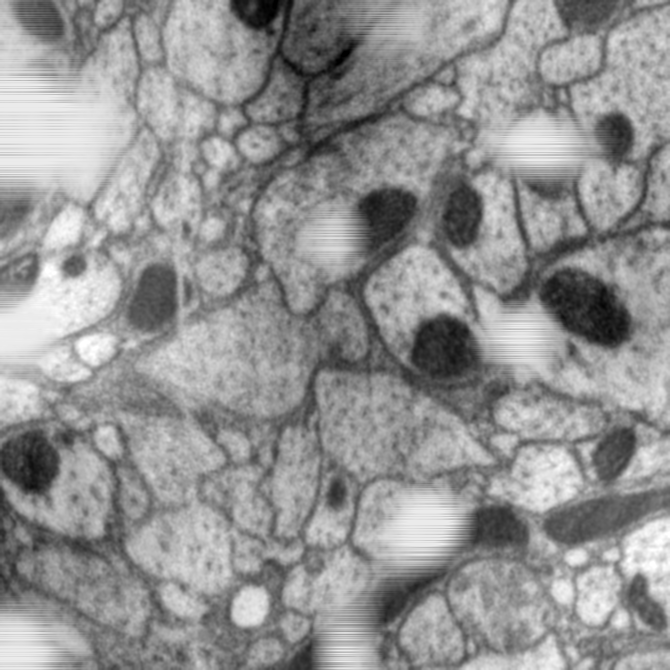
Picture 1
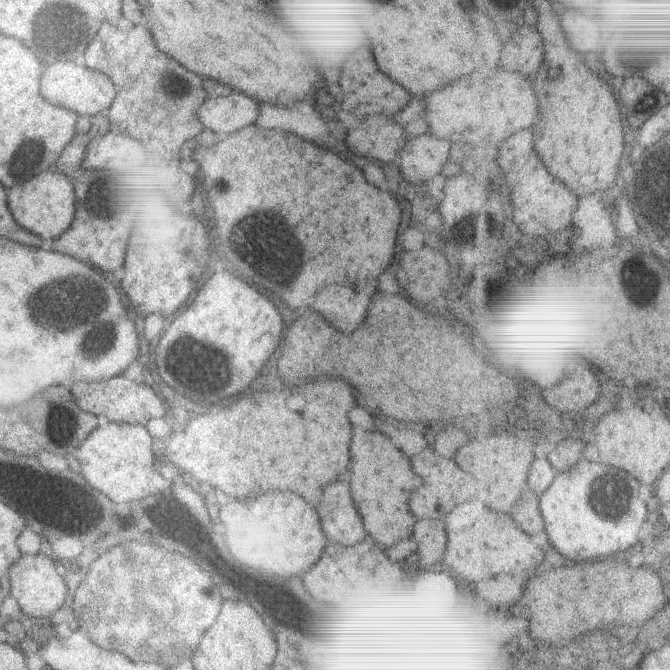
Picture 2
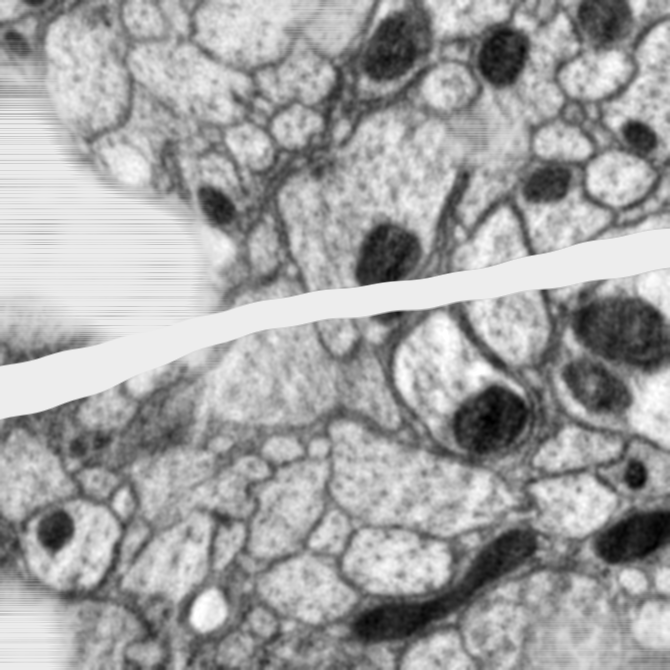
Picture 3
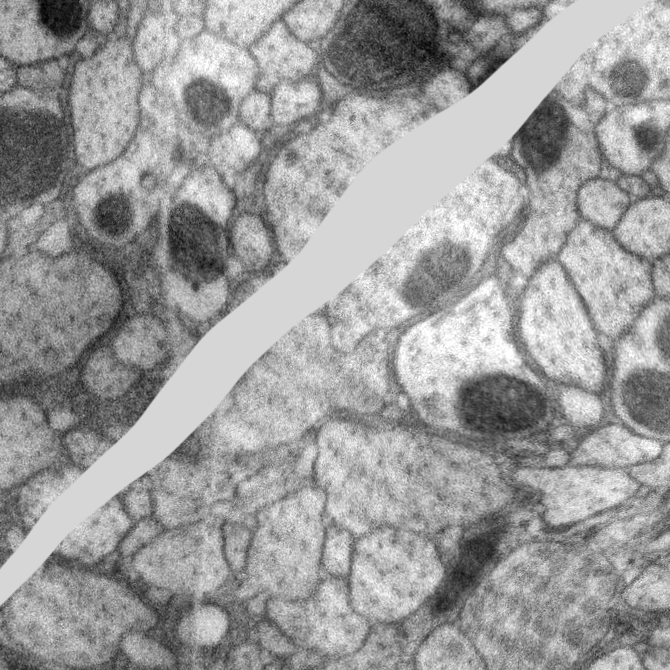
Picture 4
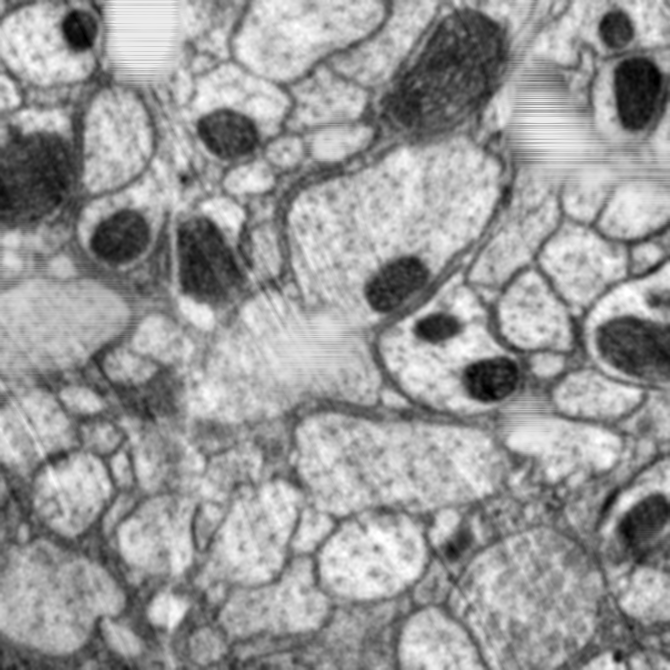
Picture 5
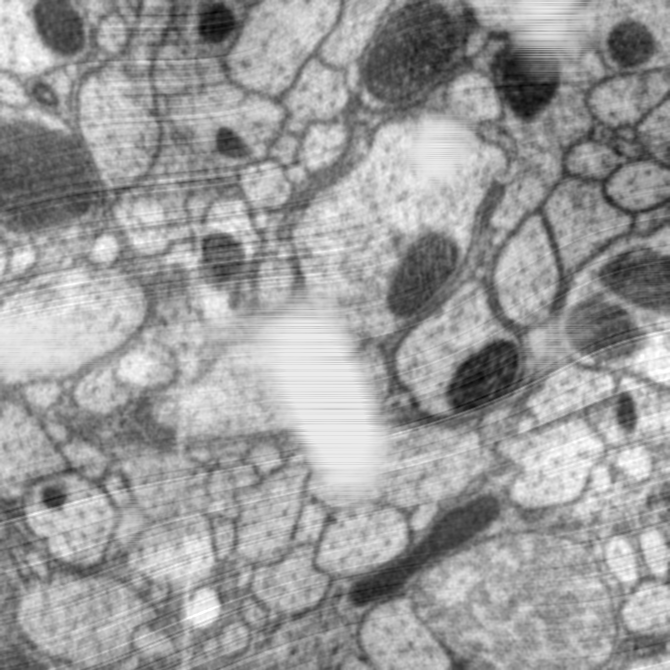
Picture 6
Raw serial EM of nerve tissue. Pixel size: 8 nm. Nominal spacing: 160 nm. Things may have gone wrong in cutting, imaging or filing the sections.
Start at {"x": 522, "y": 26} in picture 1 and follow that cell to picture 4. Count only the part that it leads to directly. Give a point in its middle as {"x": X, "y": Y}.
{"x": 557, "y": 143}

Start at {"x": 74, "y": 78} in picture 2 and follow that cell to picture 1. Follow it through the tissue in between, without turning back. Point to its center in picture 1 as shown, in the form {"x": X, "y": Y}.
{"x": 582, "y": 55}

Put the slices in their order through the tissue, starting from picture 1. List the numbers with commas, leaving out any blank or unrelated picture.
1, 2, 3, 6, 4, 5

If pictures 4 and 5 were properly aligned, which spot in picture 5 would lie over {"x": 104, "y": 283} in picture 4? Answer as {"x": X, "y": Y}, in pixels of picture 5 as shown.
{"x": 114, "y": 293}

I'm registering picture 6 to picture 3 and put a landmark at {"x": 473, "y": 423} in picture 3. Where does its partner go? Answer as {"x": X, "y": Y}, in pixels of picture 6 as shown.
{"x": 463, "y": 378}

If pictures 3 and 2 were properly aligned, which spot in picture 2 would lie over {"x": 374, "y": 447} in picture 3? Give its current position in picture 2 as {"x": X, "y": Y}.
{"x": 308, "y": 412}

